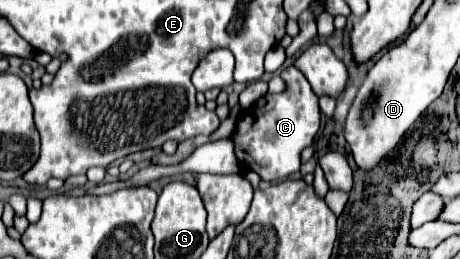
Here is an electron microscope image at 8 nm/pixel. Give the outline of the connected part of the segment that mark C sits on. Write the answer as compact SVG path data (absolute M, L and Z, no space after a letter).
M293 65L284 69L281 77L286 84L285 93L279 93L279 95L265 93L263 97L255 101L253 111L251 109L241 110L236 128L231 133L237 160L243 163L245 169L255 171L261 177L261 181L281 181L289 177L291 173L297 173L301 165L301 151L313 143L315 133L319 131L319 99L313 93L309 81Z

